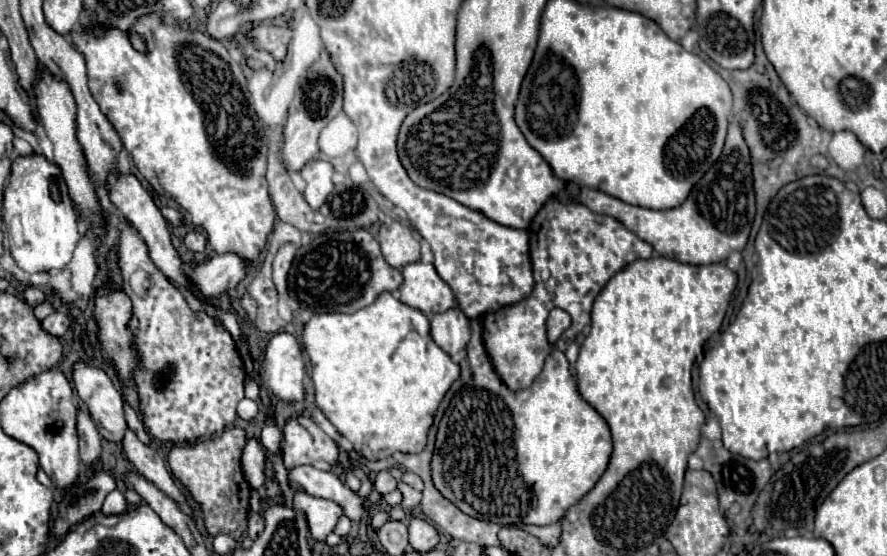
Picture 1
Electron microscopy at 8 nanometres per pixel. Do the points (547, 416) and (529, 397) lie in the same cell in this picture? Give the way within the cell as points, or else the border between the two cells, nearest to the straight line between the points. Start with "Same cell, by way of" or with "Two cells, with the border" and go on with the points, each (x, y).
Same cell, by way of (536, 409)

